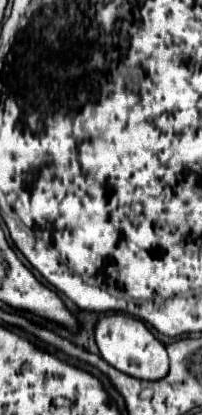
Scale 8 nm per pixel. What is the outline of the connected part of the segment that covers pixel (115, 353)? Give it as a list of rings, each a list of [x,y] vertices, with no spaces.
[[[124,313],[104,315],[94,325],[94,339],[100,349],[100,355],[112,367],[116,367],[118,371],[126,375],[156,381],[168,373],[168,355],[166,355],[164,345],[148,331],[148,327],[140,319],[134,319]]]

